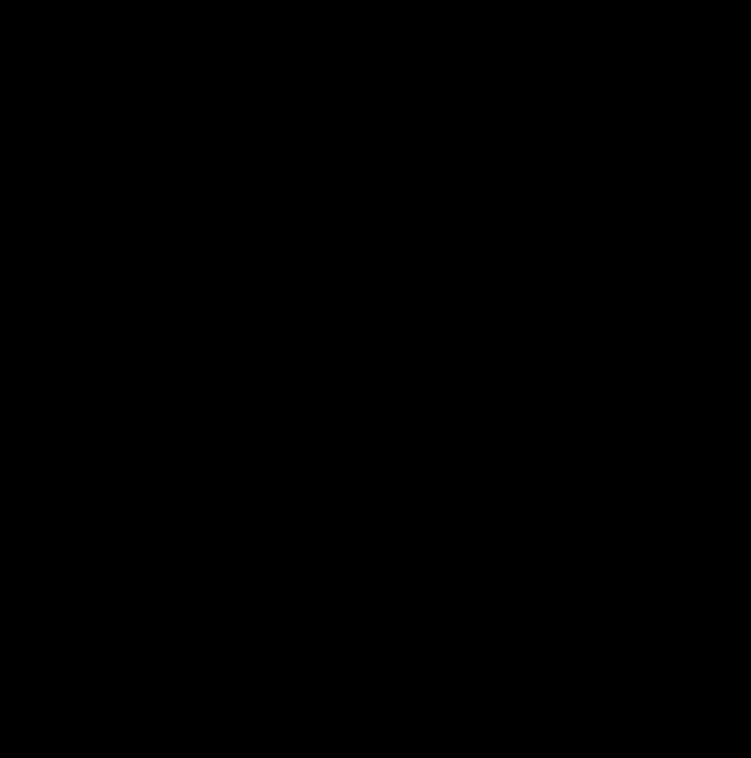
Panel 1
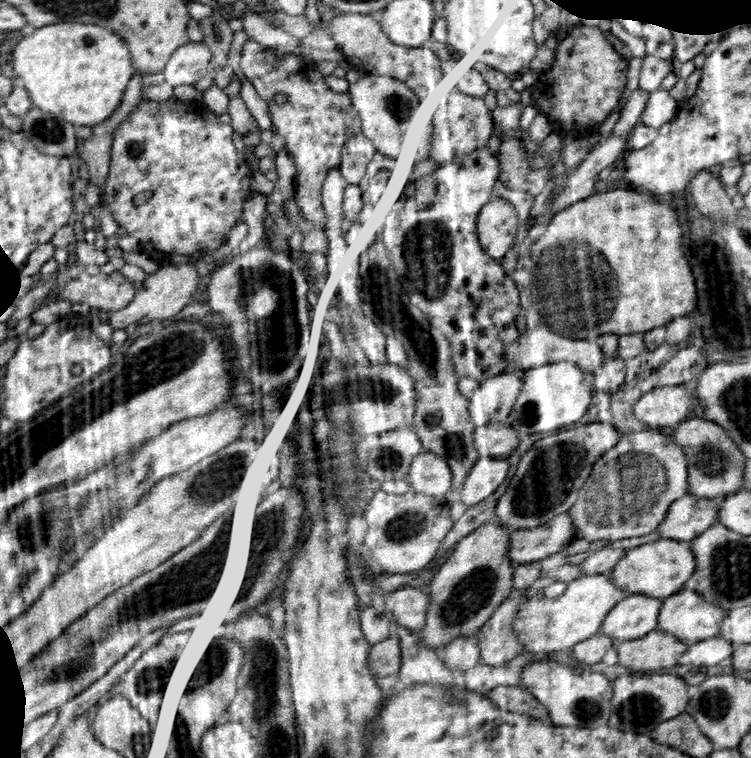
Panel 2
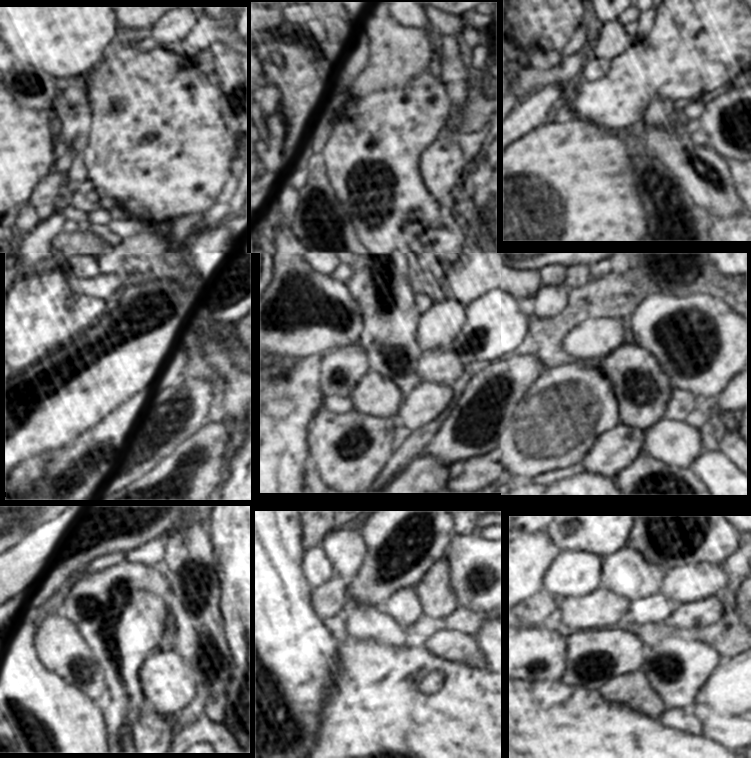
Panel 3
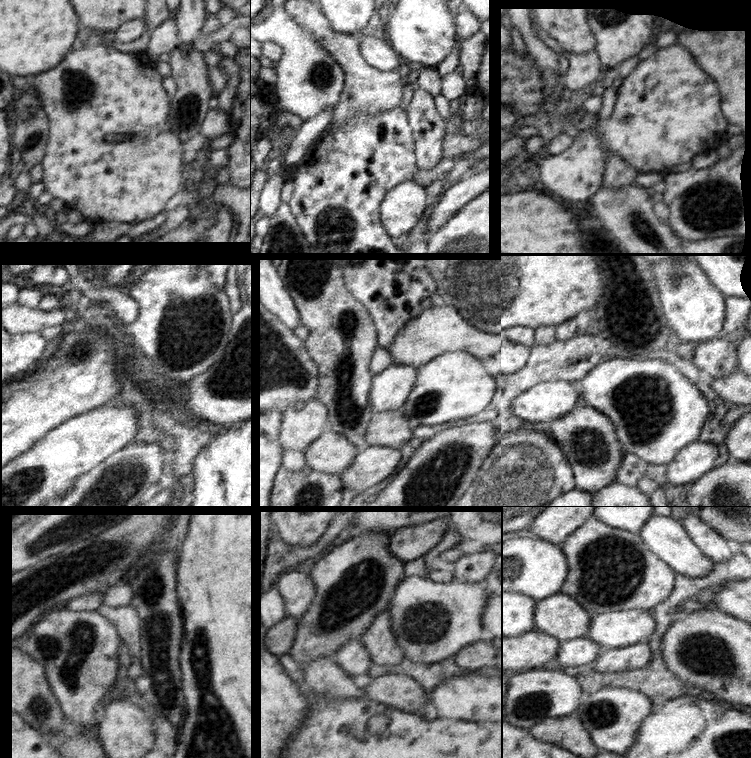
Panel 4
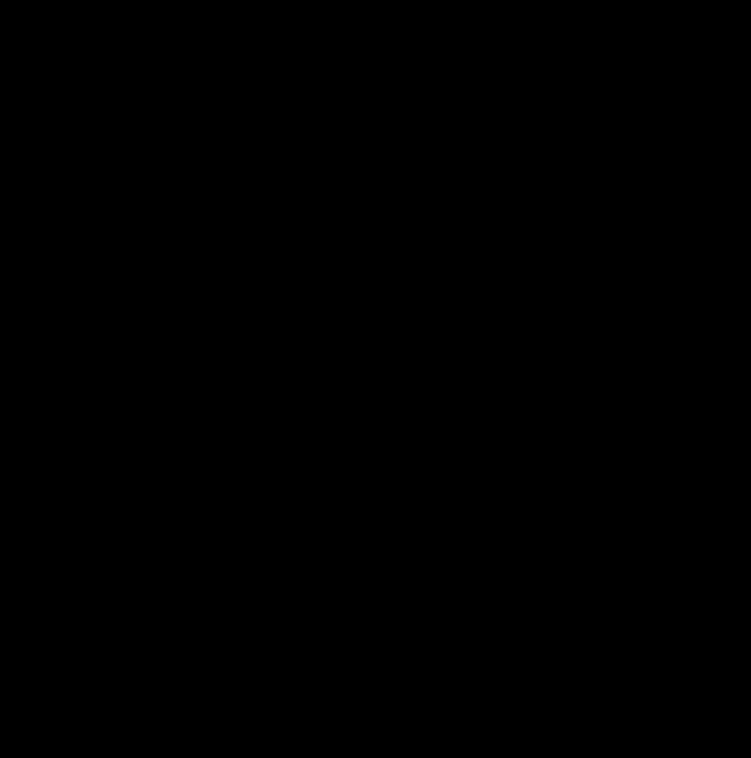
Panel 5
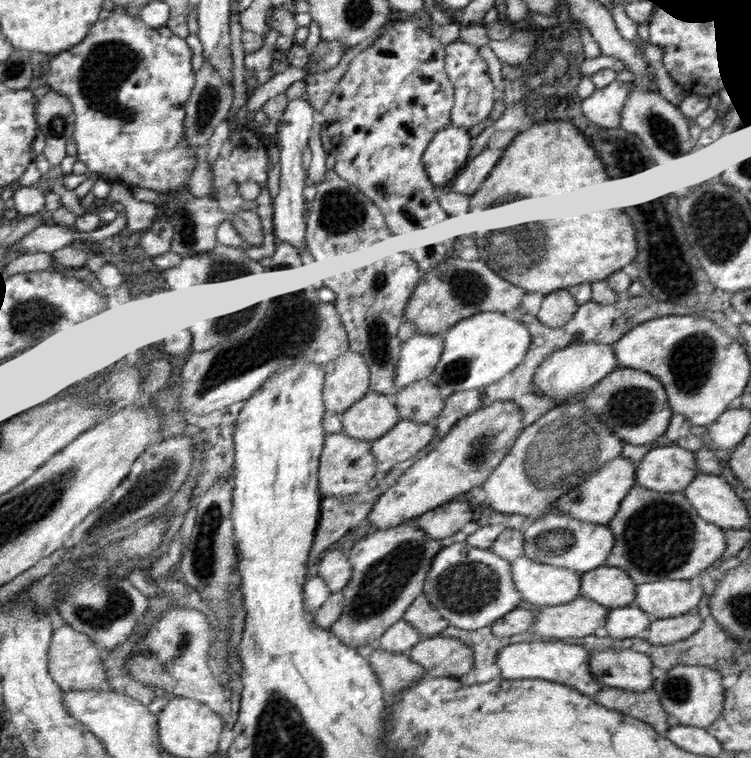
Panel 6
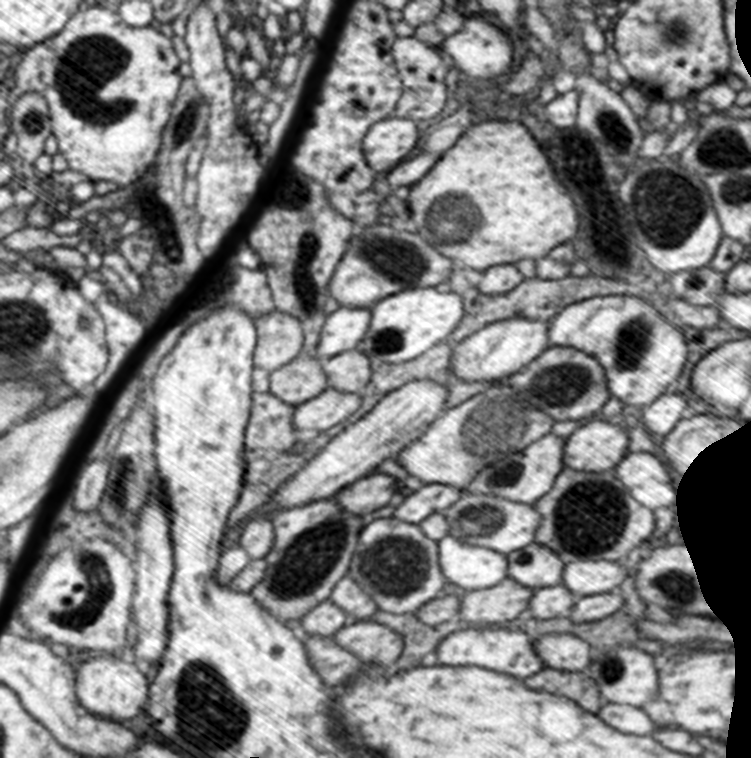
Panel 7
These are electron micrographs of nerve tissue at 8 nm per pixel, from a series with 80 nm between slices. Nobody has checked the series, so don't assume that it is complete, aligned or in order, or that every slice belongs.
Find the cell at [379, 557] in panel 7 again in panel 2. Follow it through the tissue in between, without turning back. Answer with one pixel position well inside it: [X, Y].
[548, 626]

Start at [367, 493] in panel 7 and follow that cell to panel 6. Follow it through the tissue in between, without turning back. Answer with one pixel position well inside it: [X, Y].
[447, 520]

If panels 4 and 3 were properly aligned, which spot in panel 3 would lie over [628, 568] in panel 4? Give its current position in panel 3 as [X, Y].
[687, 523]

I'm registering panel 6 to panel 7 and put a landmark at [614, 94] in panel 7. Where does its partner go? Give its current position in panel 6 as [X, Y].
[653, 88]

